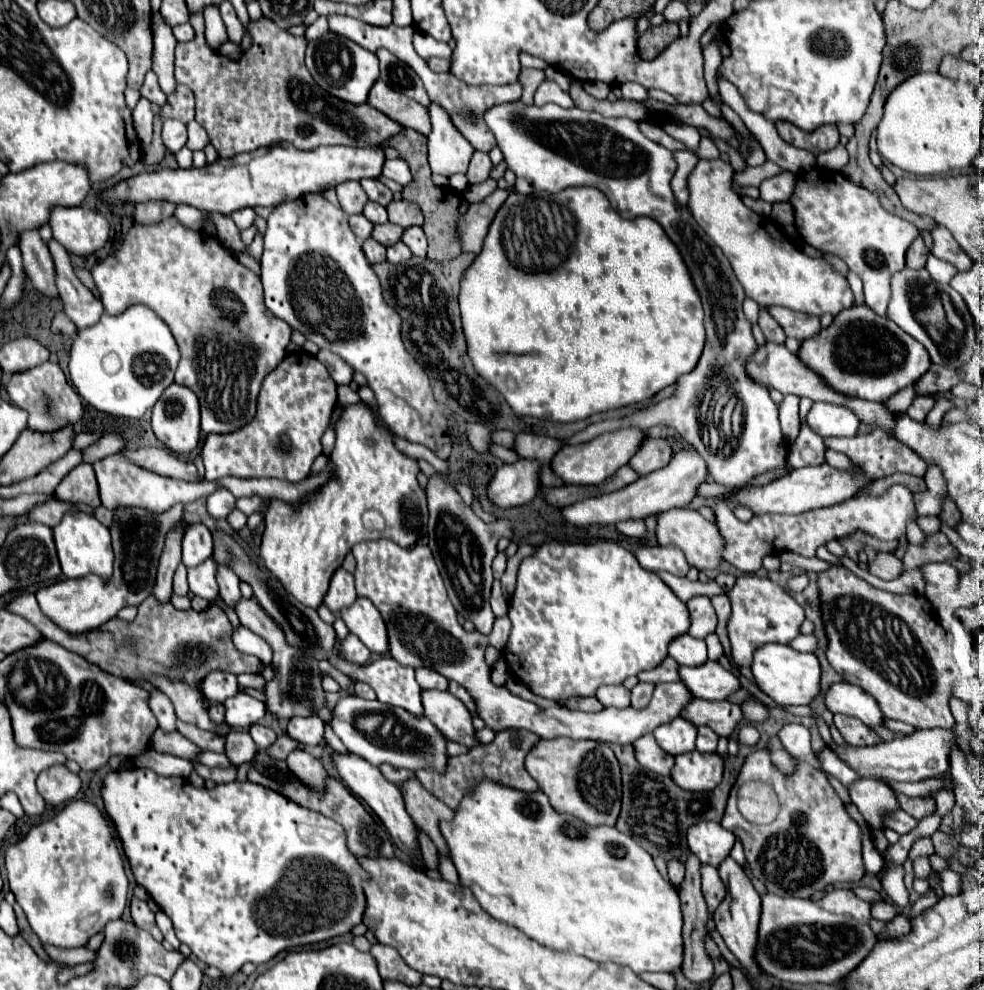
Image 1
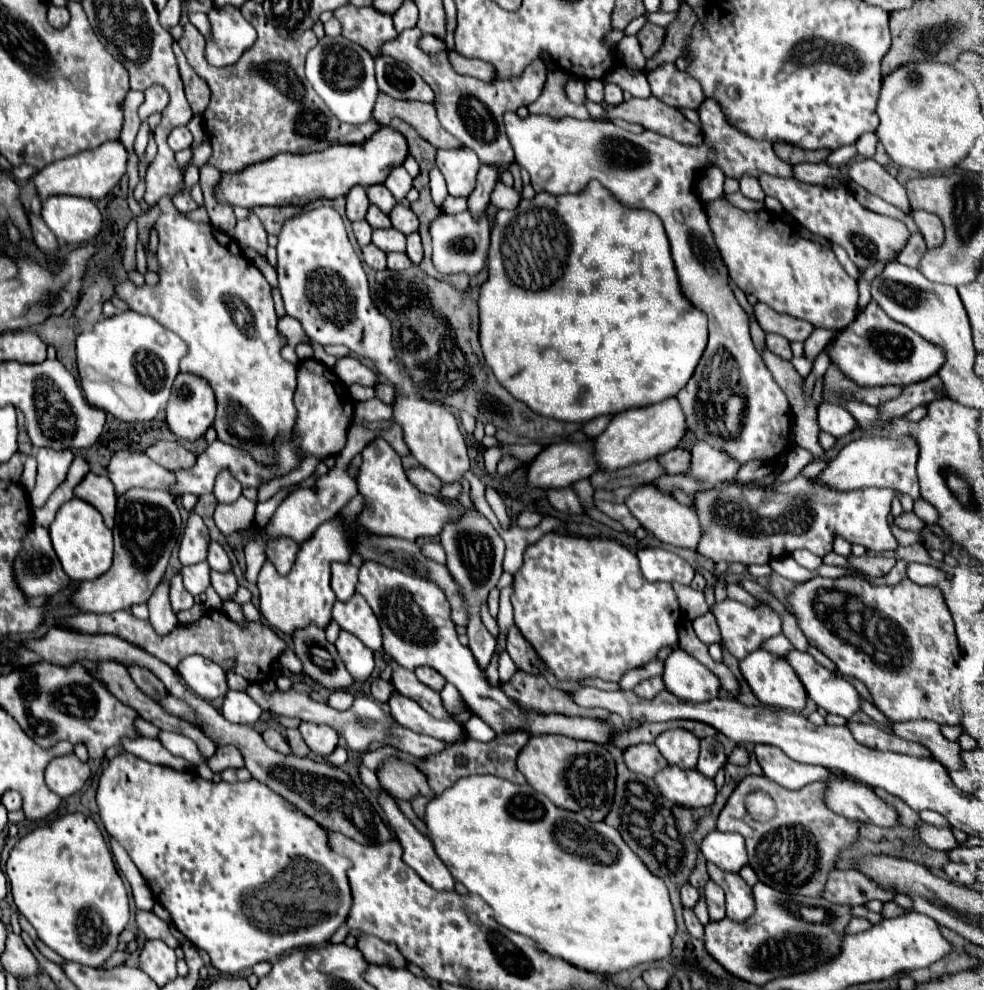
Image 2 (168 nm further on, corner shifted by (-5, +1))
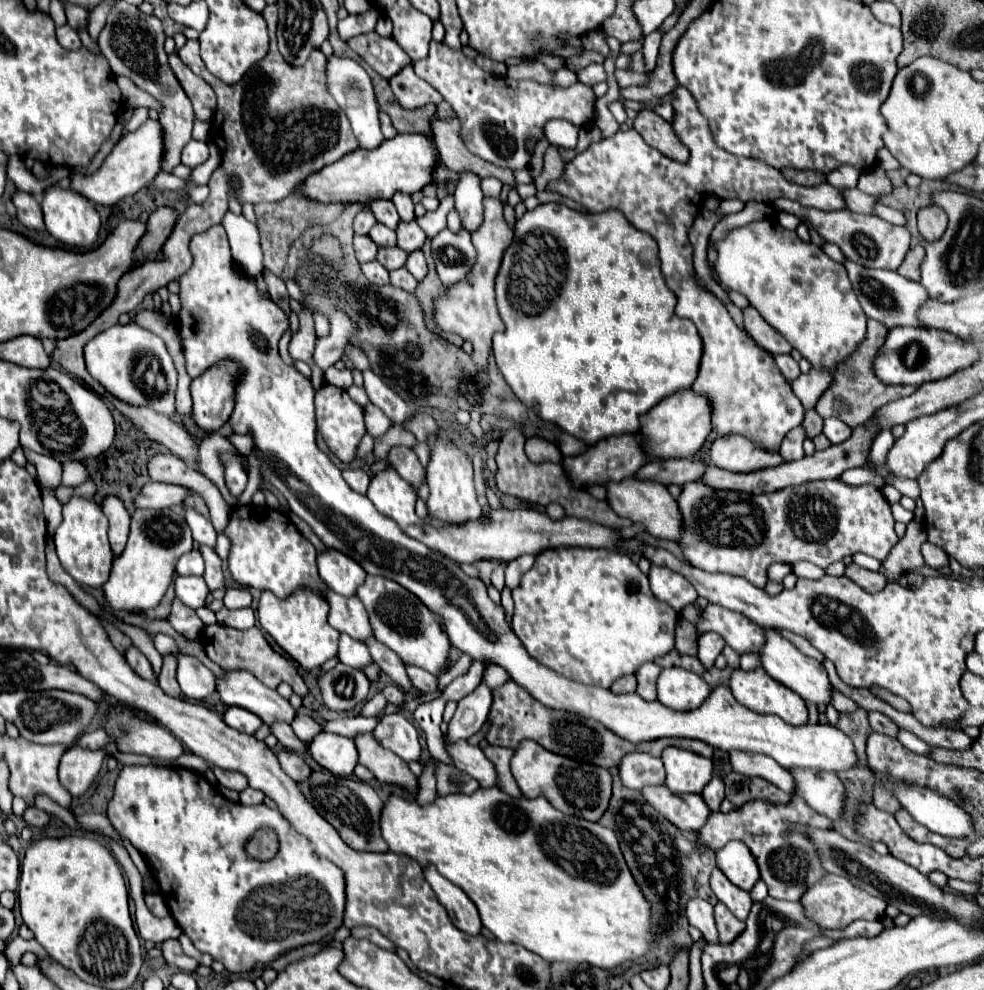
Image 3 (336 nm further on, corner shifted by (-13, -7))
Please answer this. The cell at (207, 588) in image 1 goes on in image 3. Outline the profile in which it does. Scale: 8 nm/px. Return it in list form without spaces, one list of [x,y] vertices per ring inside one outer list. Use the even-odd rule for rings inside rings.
[[[178,576],[174,580],[174,588],[176,588],[176,596],[190,608],[204,606],[206,596],[210,594],[202,576]]]

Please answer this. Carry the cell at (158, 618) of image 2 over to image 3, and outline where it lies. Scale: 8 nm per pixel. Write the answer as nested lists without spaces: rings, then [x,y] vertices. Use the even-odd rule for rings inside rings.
[[[164,654],[164,664],[158,676],[158,684],[160,688],[164,688],[168,694],[176,696],[176,698],[184,698],[178,682],[176,682],[176,654]]]

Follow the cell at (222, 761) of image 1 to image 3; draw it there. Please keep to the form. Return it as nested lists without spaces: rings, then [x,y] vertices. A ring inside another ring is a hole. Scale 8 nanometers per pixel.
[[[128,710],[112,712],[104,728],[118,736],[116,744],[120,746],[122,752],[142,754],[154,760],[164,760],[164,762],[176,760],[184,754],[184,746],[174,734],[170,734],[166,728],[162,728],[156,722],[132,716]],[[122,726],[126,728],[124,736],[120,734]]]

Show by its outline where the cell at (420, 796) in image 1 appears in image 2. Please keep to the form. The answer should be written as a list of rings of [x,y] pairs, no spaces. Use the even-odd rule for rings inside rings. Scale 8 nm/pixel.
[[[400,758],[386,760],[382,764],[382,772],[376,774],[378,782],[396,798],[412,800],[416,794],[424,794],[428,798],[434,798],[434,792],[430,790],[426,776],[410,762],[404,762]]]

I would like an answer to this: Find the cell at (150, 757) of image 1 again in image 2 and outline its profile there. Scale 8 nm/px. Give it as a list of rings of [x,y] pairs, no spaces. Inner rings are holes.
[[[123,738],[121,745],[124,750],[128,750],[130,754],[138,756],[138,758],[144,758],[148,762],[154,762],[154,764],[164,764],[164,766],[170,766],[170,768],[176,768],[176,770],[186,770],[190,768],[188,762],[184,762],[182,758],[178,756],[172,756],[166,748],[162,748],[162,744],[158,740],[152,740],[152,738],[134,738],[133,740]]]

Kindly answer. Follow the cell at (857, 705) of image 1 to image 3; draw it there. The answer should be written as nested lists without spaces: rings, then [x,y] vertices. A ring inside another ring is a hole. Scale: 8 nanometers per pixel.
[[[766,630],[766,644],[764,648],[758,652],[762,658],[762,668],[778,682],[786,684],[788,688],[792,688],[794,692],[798,692],[804,700],[814,702],[814,704],[824,704],[830,706],[832,704],[832,694],[834,688],[828,680],[828,674],[822,666],[822,662],[804,656],[800,650],[796,650],[788,640],[784,640],[776,630]]]

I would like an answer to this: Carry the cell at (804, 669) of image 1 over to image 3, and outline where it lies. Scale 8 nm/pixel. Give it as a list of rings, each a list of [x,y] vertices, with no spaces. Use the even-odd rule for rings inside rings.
[[[756,668],[756,670],[734,670],[732,672],[732,678],[730,678],[730,688],[732,688],[732,694],[734,698],[744,704],[746,708],[754,710],[754,712],[760,712],[760,714],[776,714],[780,716],[782,720],[794,724],[794,726],[800,726],[800,724],[806,724],[808,720],[808,712],[806,712],[806,704],[804,700],[790,688],[786,688],[784,684],[778,684],[778,680],[774,680],[772,676],[768,676],[766,670],[762,668]]]

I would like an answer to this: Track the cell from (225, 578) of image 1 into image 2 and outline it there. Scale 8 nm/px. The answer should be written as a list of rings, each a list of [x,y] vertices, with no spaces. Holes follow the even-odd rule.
[[[210,540],[210,548],[208,548],[208,564],[212,570],[218,570],[218,572],[228,572],[232,566],[230,566],[230,560],[228,560],[228,554],[224,552],[224,548]]]

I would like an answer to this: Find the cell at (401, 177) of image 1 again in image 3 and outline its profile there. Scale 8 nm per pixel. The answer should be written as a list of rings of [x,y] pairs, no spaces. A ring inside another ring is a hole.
[[[396,192],[394,198],[392,198],[392,202],[394,202],[394,206],[396,206],[396,210],[398,210],[398,214],[400,214],[400,218],[404,222],[414,220],[414,202],[412,202],[412,196],[410,194]]]

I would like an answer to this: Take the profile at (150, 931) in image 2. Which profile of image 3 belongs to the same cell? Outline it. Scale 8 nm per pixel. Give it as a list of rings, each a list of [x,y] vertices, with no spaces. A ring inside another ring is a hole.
[[[166,940],[162,944],[162,954],[164,954],[164,960],[170,964],[170,966],[176,966],[180,970],[186,970],[186,972],[194,972],[198,962],[190,956],[186,956],[180,948],[180,942],[178,940]]]

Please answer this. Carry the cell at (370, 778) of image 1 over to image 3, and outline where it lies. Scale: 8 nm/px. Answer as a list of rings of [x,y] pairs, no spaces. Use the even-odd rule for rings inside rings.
[[[432,864],[424,866],[422,870],[426,882],[432,886],[438,902],[444,904],[454,924],[468,934],[480,934],[482,928],[480,916],[478,910],[474,908],[474,902],[470,902],[470,898],[466,896],[466,892],[462,892],[462,888],[458,888],[456,884],[450,884],[450,880],[442,878]]]

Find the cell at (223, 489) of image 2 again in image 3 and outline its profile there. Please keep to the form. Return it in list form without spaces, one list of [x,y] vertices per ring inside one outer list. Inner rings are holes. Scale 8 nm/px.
[[[220,454],[220,458],[222,458],[224,468],[226,468],[224,470],[224,474],[226,474],[226,486],[228,486],[230,494],[234,498],[238,498],[244,492],[244,488],[246,488],[246,480],[248,480],[246,470],[242,468],[240,458],[234,456],[234,454]]]

